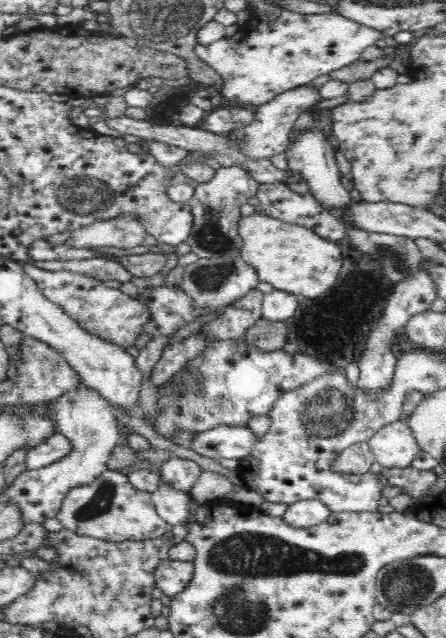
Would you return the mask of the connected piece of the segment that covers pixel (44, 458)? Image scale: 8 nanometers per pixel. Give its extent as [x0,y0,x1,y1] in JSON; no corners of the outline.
[26,433,72,469]

